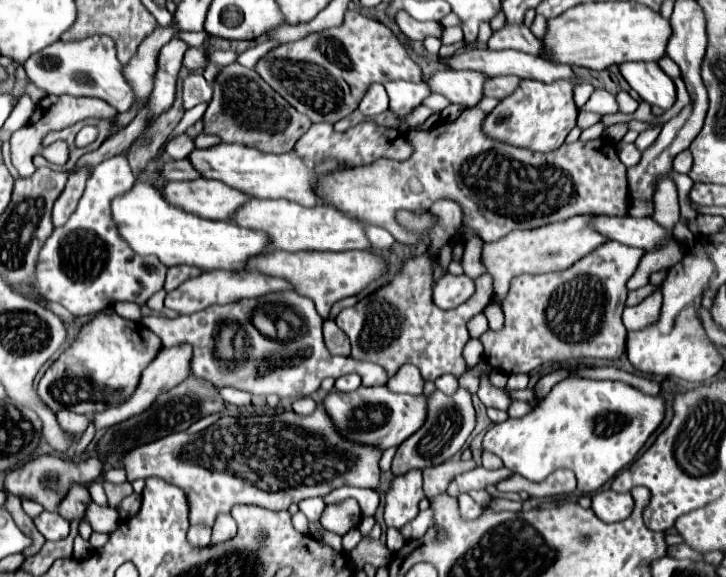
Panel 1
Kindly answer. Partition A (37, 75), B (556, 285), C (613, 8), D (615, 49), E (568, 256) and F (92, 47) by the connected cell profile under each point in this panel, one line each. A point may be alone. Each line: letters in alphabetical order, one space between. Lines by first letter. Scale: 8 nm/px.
A F
B
C D
E

